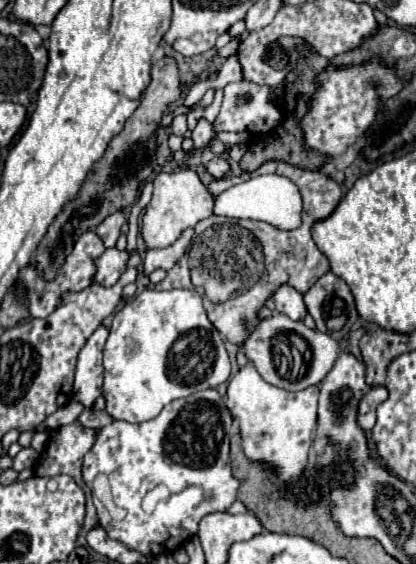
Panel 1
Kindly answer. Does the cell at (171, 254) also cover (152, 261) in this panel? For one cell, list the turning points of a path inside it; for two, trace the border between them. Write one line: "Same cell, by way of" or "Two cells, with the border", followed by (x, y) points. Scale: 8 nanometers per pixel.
Same cell, by way of (161, 256)

